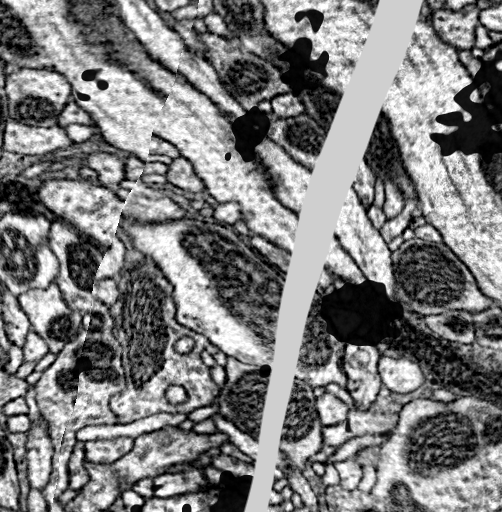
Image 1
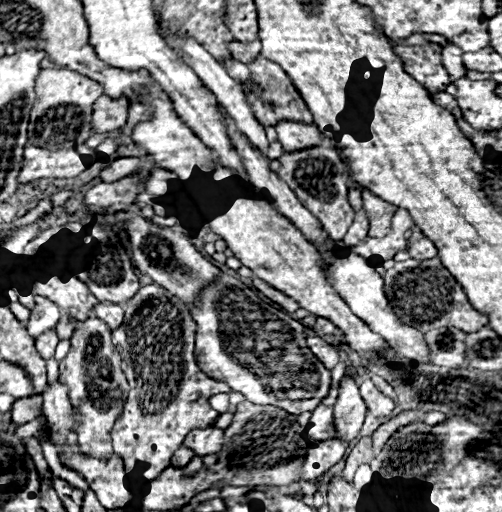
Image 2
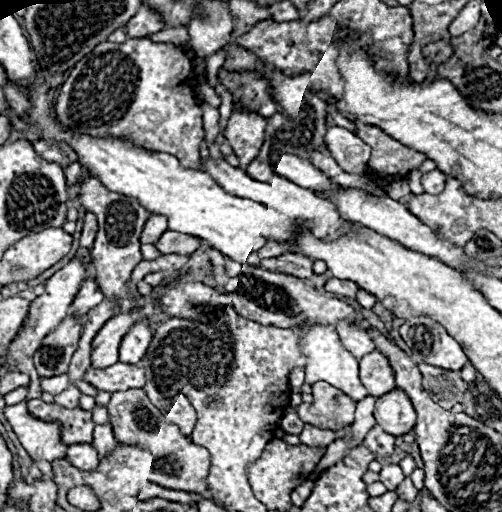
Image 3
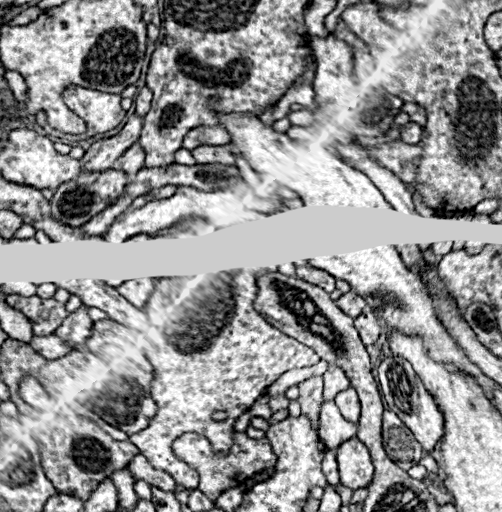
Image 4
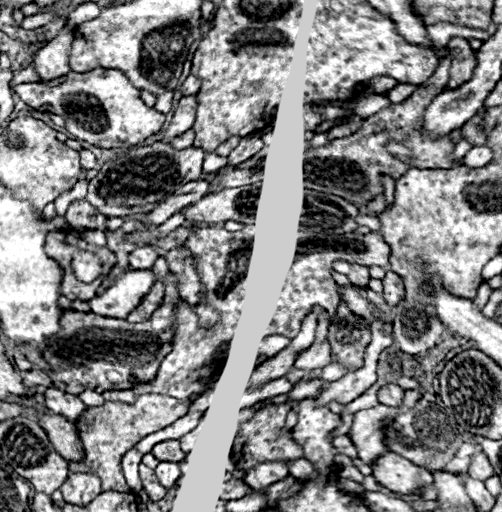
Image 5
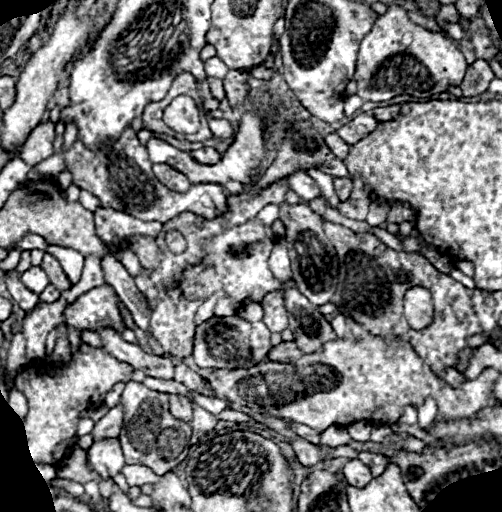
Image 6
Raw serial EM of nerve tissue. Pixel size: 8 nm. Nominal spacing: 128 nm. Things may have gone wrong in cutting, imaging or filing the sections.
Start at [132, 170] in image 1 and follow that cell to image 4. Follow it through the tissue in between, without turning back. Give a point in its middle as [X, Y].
[203, 135]

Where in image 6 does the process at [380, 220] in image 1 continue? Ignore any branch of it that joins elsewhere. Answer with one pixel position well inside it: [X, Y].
[454, 379]

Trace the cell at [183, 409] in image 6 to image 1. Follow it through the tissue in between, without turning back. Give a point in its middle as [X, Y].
[332, 410]

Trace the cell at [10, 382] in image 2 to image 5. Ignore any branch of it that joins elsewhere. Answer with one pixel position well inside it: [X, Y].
[127, 294]

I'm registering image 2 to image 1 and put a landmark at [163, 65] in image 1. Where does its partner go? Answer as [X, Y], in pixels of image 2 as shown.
[178, 58]

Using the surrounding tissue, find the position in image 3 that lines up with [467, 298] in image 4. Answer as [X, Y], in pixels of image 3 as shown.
[465, 228]

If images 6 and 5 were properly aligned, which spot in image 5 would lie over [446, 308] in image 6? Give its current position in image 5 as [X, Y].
[422, 123]

